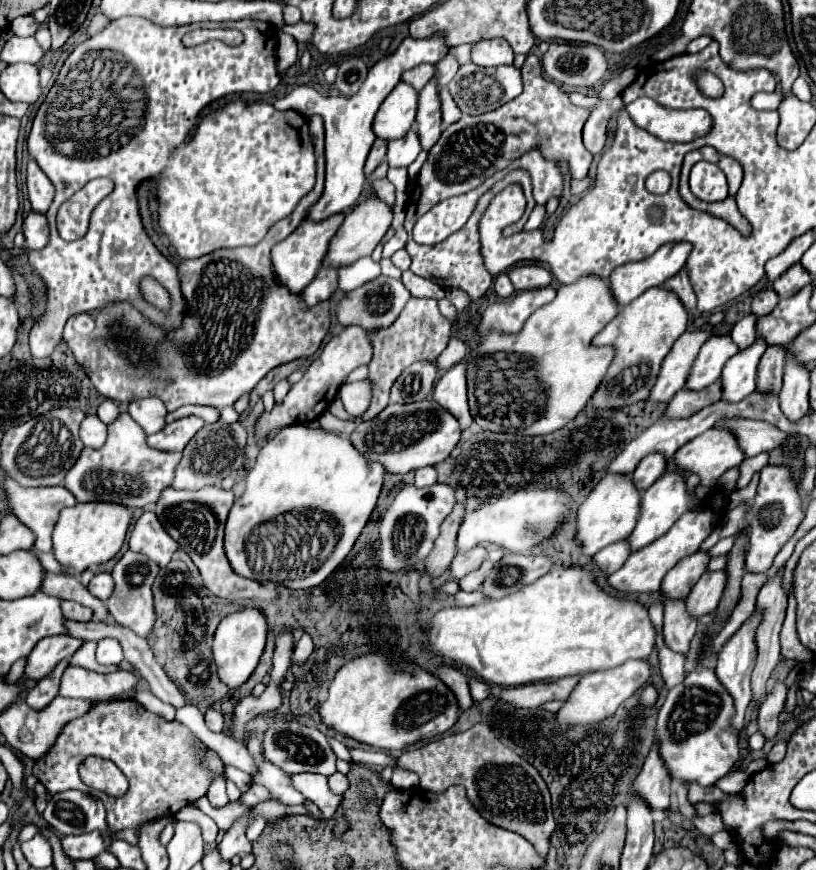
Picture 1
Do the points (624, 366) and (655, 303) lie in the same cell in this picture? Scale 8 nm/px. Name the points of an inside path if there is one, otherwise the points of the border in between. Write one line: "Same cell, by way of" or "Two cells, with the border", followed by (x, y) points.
Same cell, by way of (629, 360)

